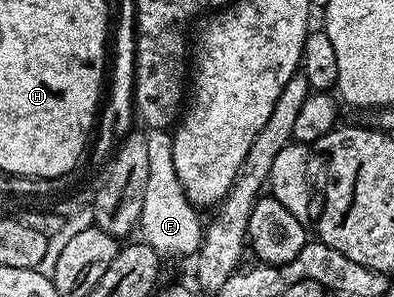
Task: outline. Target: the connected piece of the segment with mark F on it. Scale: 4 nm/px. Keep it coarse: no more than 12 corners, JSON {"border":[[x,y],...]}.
{"border":[[147,136],[140,240],[162,255],[201,248],[203,220],[175,175],[173,138]]}

